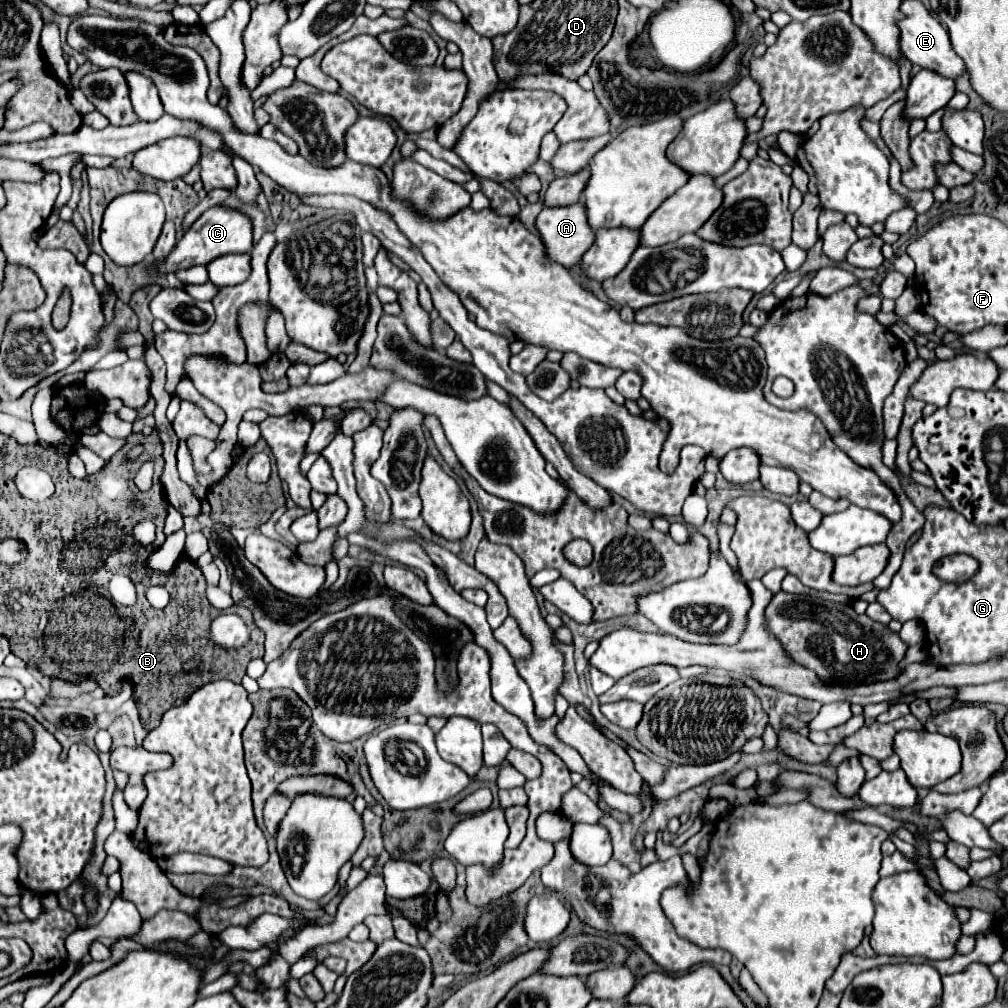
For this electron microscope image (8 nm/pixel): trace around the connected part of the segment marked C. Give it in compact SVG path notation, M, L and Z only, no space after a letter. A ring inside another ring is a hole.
M212 207L208 213L204 213L176 243L174 251L168 255L168 259L158 267L158 271L176 271L176 269L188 269L192 265L208 265L212 259L228 253L248 253L252 249L252 219L230 207Z

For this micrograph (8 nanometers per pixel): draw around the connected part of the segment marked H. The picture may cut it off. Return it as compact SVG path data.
M784 591L776 593L768 605L766 627L782 641L796 663L842 687L896 679L902 673L900 661L908 649L898 633L890 633L886 625L872 621L868 615L858 615L852 605Z

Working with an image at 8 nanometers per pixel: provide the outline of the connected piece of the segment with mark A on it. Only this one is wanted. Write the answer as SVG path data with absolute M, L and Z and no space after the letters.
M578 201L576 205L566 205L566 207L544 207L536 219L536 227L542 233L548 259L552 259L564 267L572 267L572 265L580 263L582 255L594 243L594 231L588 225L588 217L586 217L586 209L584 209L582 201Z

